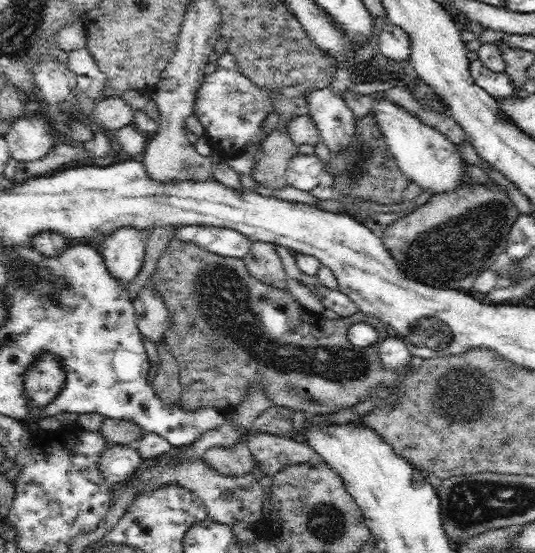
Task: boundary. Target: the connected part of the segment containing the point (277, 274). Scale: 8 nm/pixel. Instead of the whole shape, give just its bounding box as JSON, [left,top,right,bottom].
[242,241,287,289]

